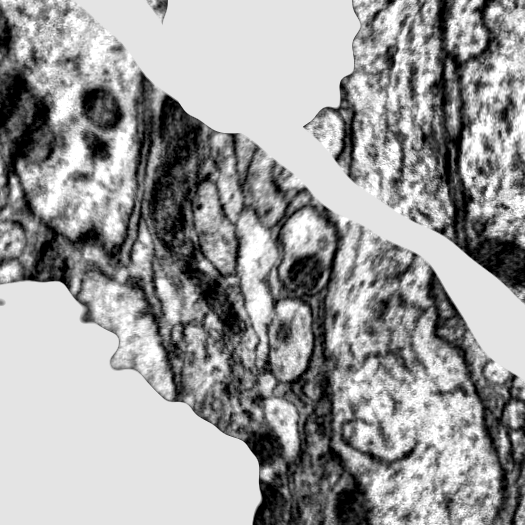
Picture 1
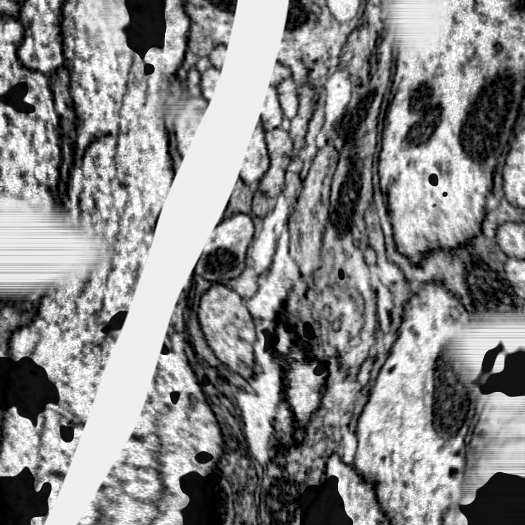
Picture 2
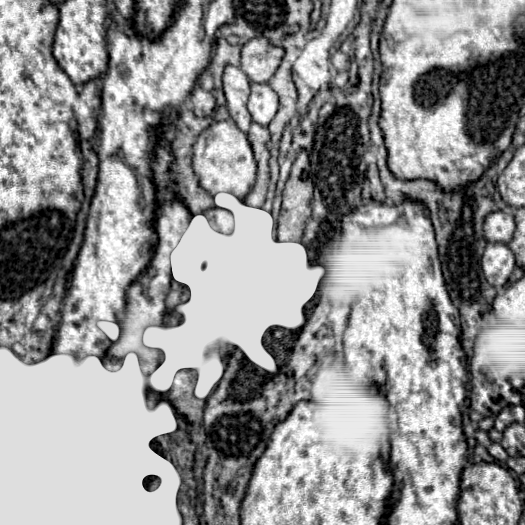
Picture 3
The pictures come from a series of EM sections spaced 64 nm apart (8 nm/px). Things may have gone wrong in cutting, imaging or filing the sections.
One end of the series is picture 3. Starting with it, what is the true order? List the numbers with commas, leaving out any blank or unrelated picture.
3, 1, 2

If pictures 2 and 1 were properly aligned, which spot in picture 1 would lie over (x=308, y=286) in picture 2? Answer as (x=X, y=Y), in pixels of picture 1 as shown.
(x=223, y=282)

